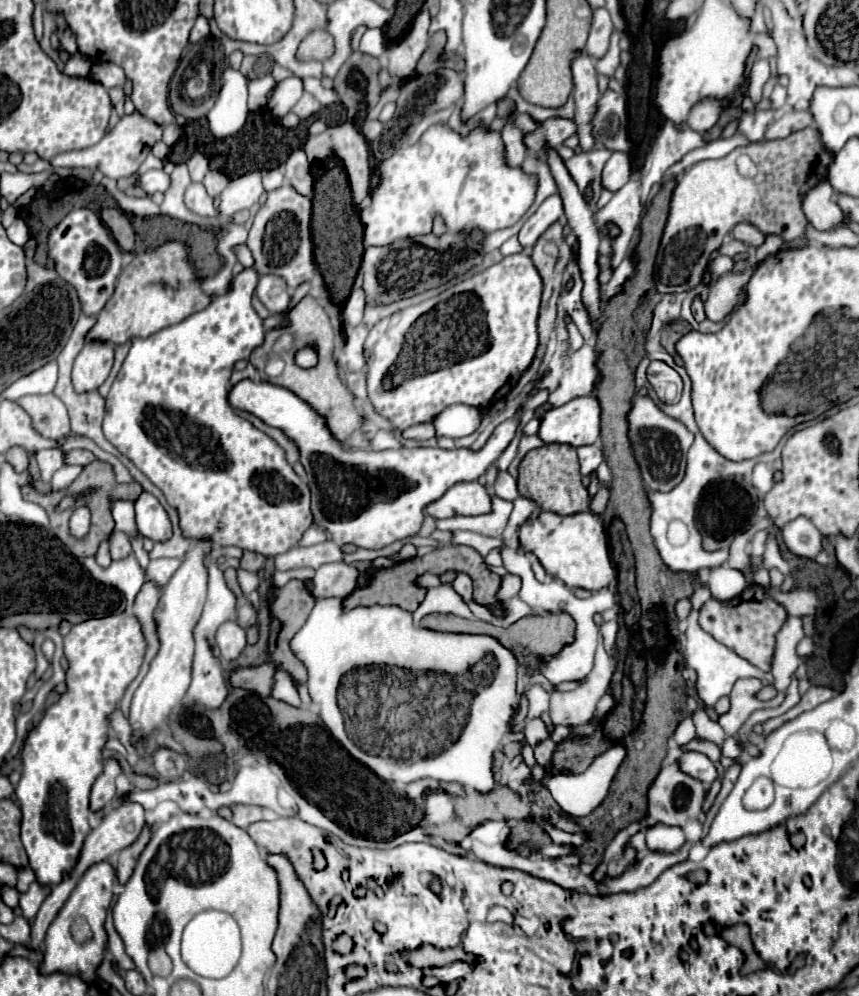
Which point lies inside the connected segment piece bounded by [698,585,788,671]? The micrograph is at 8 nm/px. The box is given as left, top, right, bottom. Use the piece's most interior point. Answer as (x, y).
(748, 625)

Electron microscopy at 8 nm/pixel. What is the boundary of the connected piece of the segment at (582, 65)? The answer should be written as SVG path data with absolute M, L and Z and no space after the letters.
M582 53L580 57L574 59L572 73L574 73L572 99L576 103L574 123L578 129L580 147L584 153L588 153L596 143L596 139L592 135L592 119L596 115L596 103L600 99L596 71L594 71L594 59L586 57L586 53Z

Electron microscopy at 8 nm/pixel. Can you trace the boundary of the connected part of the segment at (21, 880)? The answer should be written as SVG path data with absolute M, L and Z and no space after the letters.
M24 867L24 869L19 869L16 888L20 893L24 893L28 890L30 884L35 880L36 876L34 875L34 871L32 871L30 867Z

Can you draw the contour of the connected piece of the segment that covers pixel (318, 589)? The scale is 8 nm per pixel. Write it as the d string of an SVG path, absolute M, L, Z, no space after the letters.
M326 563L316 569L316 575L312 579L314 583L314 595L316 597L346 597L350 589L354 589L358 579L358 569L348 563Z

